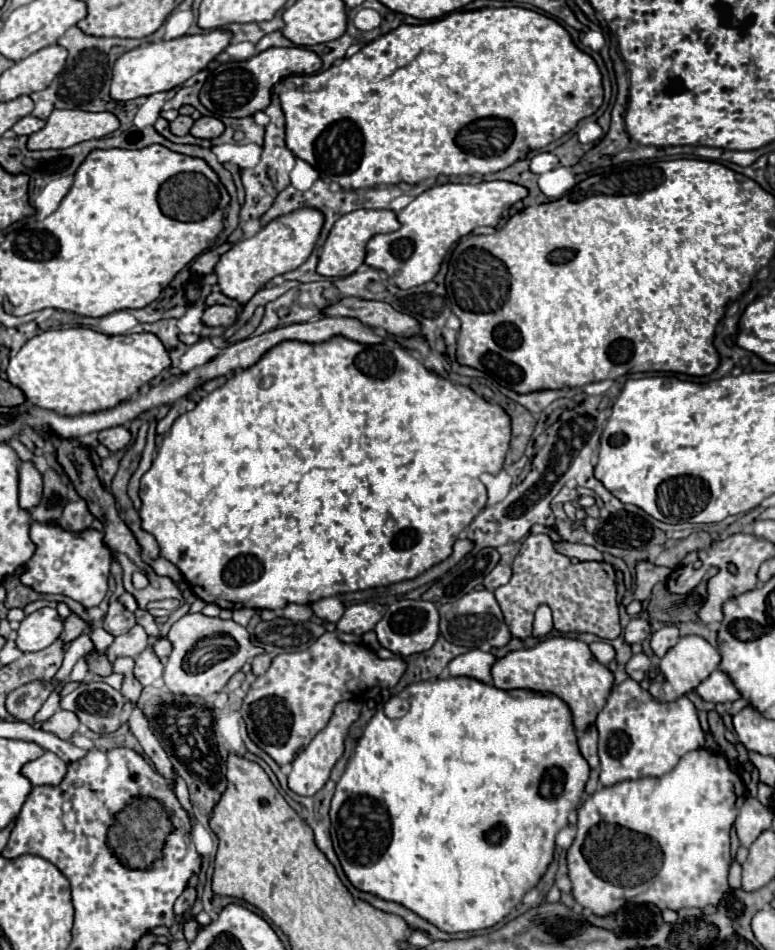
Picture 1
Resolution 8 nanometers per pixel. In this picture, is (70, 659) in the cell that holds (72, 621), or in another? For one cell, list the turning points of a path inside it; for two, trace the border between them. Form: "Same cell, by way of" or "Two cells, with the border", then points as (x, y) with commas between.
Two cells, with the border (64, 651), (67, 651), (69, 649), (69, 646), (71, 646), (72, 641), (75, 641), (83, 633)

